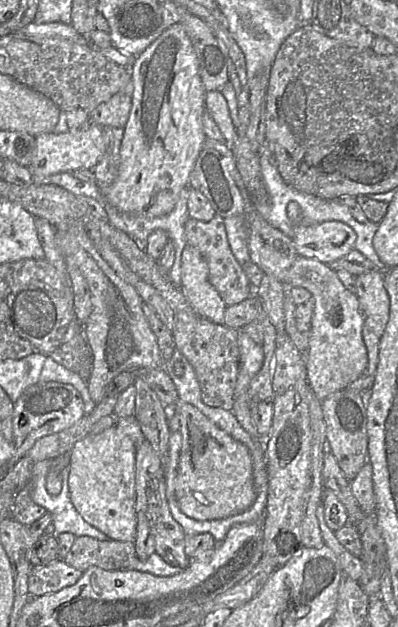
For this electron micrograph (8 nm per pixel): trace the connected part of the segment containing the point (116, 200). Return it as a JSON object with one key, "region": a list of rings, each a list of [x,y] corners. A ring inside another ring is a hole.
{"region":[[[175,24],[164,30],[143,52],[136,55],[129,67],[131,71],[131,109],[126,125],[123,128],[123,138],[120,146],[120,163],[115,180],[106,188],[101,190],[102,199],[115,207],[119,211],[138,214],[146,213],[148,216],[160,217],[170,213],[180,196],[182,190],[188,186],[189,175],[195,165],[195,162],[201,152],[205,140],[207,139],[203,131],[203,114],[205,112],[205,95],[206,91],[202,85],[197,55],[193,44],[185,32],[184,28]]]}

